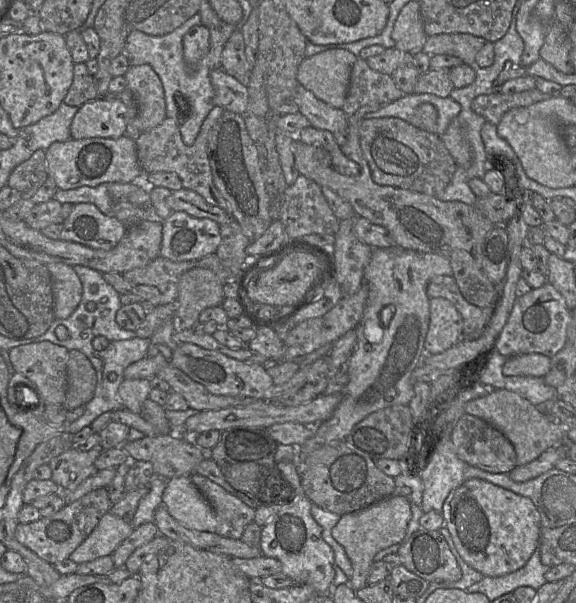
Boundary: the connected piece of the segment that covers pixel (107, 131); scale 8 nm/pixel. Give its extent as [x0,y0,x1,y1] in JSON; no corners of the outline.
[71,97,129,139]

